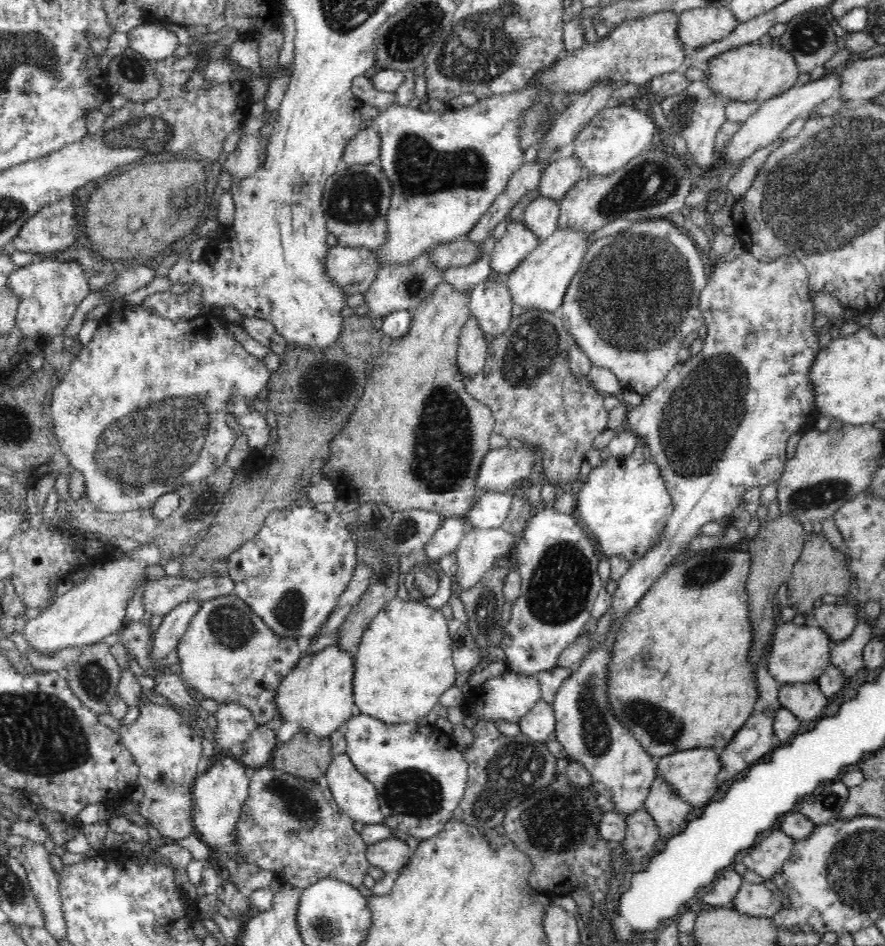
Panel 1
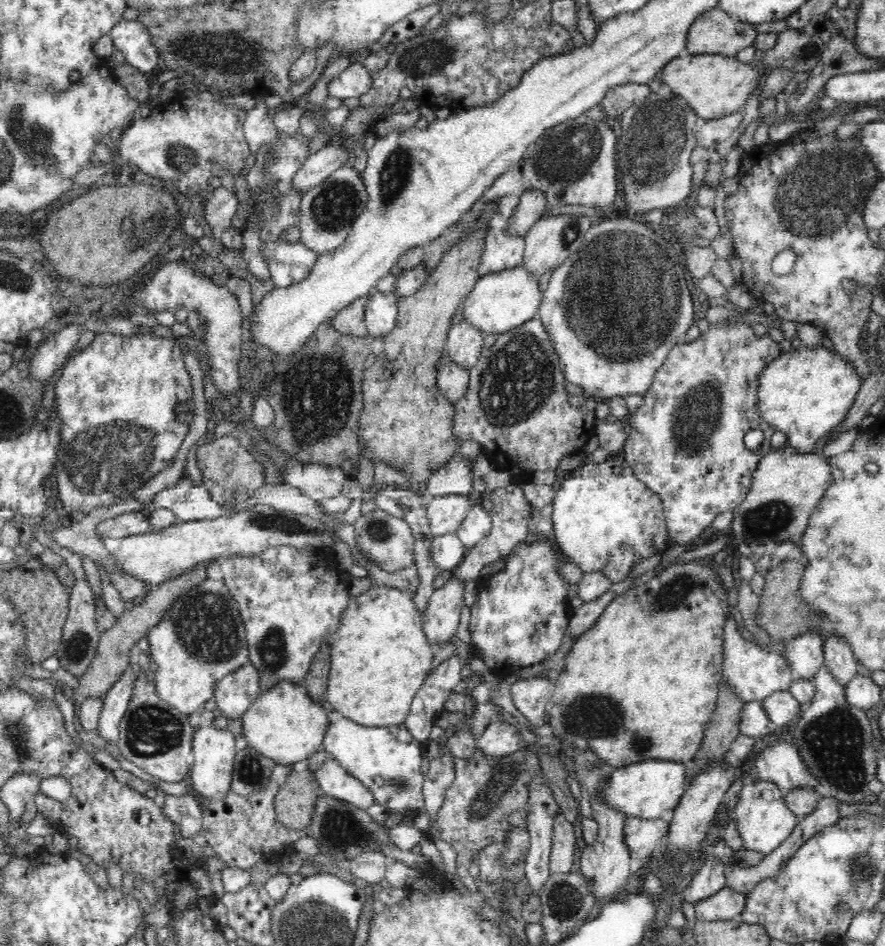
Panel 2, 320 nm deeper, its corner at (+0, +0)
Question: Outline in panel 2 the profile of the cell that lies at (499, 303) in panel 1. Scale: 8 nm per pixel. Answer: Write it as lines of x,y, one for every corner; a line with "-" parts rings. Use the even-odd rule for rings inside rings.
458,319
450,328
445,353
450,361
457,362
466,368
474,367
484,349
482,329
472,321

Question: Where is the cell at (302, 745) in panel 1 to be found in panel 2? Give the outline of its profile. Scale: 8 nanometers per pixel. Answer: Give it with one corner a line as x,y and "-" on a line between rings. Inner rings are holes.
290,768
285,783
276,794
278,819
291,828
306,829
312,824
312,814
316,812
316,800
322,793
314,770

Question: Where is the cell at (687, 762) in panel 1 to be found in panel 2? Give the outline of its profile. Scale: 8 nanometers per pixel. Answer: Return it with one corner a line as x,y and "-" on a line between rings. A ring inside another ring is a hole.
648,760
616,767
602,786
602,797
610,805
622,809
626,818
636,816
653,819
678,806
688,787
686,770
682,761
671,760

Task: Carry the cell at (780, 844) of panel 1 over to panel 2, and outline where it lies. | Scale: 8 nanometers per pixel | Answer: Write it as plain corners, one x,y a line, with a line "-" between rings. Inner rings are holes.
741,766
740,784
736,788
739,798
734,800
734,822
742,838
742,848
758,852
763,857
774,853
799,824
797,816
788,808
781,790
771,782
760,781
751,767

